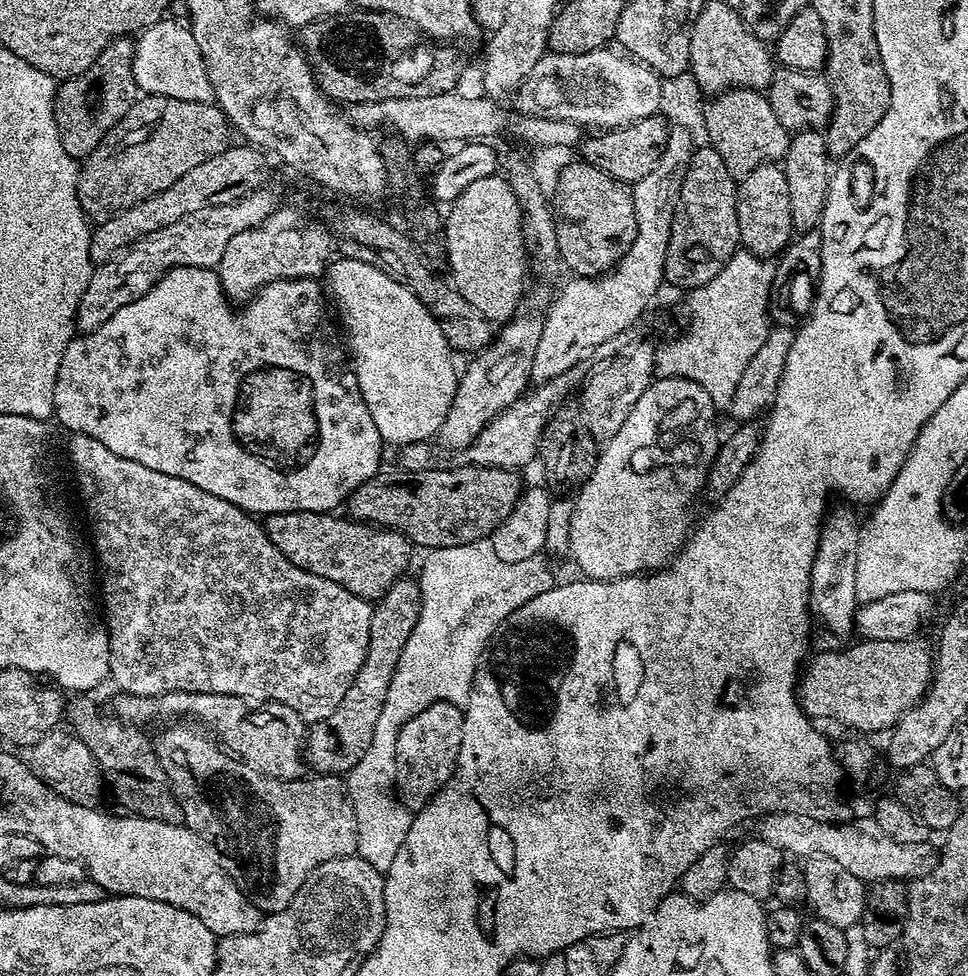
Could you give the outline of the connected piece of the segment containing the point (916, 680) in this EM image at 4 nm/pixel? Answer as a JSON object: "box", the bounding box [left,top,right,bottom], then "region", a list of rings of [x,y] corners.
{"box":[798,638,934,732],"region":[[[901,638],[898,640],[865,640],[853,648],[841,652],[822,652],[812,664],[808,677],[803,677],[798,696],[809,717],[829,716],[840,724],[849,724],[860,732],[880,732],[884,727],[895,725],[908,708],[914,707],[923,699],[934,675],[934,652],[924,640]]]}

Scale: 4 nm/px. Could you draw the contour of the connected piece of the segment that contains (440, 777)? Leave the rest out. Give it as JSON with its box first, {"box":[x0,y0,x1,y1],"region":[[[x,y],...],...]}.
{"box":[396,702,465,810],"region":[[[434,702],[401,726],[396,739],[396,794],[403,804],[416,810],[423,808],[451,778],[456,770],[465,719],[461,705]]]}

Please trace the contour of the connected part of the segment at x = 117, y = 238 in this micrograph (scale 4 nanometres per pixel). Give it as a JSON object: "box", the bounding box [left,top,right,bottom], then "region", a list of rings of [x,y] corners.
{"box":[91,146,265,262],"region":[[[229,146],[214,158],[202,162],[202,166],[194,166],[190,174],[182,174],[182,178],[178,178],[174,186],[123,208],[120,212],[111,213],[105,219],[108,221],[92,233],[91,259],[96,262],[111,260],[121,250],[127,249],[152,232],[178,222],[184,216],[218,204],[235,204],[237,200],[257,191],[263,185],[260,183],[264,180],[265,157],[255,147],[243,147]]]}

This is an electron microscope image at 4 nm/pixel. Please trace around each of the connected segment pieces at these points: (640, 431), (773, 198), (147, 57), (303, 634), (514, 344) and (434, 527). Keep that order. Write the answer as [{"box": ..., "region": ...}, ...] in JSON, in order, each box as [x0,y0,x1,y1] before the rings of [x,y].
[{"box":[568,376,718,580],"region":[[[683,376],[653,379],[642,398],[634,402],[634,410],[630,410],[630,418],[626,418],[622,430],[599,449],[596,467],[589,474],[588,481],[579,485],[577,492],[580,493],[572,500],[570,518],[568,552],[587,579],[617,580],[647,573],[655,565],[652,564],[655,560],[663,561],[683,545],[690,532],[688,519],[692,512],[688,507],[699,494],[718,452],[712,440],[688,439],[711,418],[712,411],[713,402],[698,382],[685,380]]]},{"box":[736,162,794,258],"region":[[[769,162],[743,173],[736,190],[736,209],[738,210],[738,228],[743,251],[753,252],[765,258],[779,257],[788,247],[794,236],[792,219],[790,218],[790,186],[786,186],[786,174],[779,163]]]},{"box":[132,18,213,103],"region":[[[171,18],[162,19],[139,33],[134,43],[132,73],[141,93],[178,98],[182,102],[213,103],[212,83],[204,65],[202,50],[198,50],[198,42],[187,23],[175,24]]]},{"box":[66,434,373,722],"region":[[[76,434],[73,435],[71,439],[72,441],[68,444],[68,450],[66,450],[66,460],[76,460],[76,472],[80,472],[80,488],[84,488],[84,500],[88,500],[88,512],[92,512],[92,524],[96,524],[96,540],[100,540],[100,557],[96,560],[104,560],[104,576],[108,578],[106,584],[108,586],[108,601],[102,604],[102,612],[106,617],[106,631],[108,634],[108,645],[110,646],[110,666],[108,670],[111,683],[116,683],[117,686],[120,687],[119,691],[121,693],[130,696],[161,696],[167,692],[213,692],[214,694],[241,696],[253,702],[272,700],[276,704],[290,706],[290,710],[294,710],[306,722],[327,720],[330,710],[332,710],[336,703],[346,694],[346,690],[352,680],[340,680],[340,678],[344,678],[344,676],[340,676],[340,672],[332,672],[332,670],[336,670],[336,668],[334,668],[336,658],[332,658],[330,654],[332,654],[332,652],[336,654],[336,650],[322,650],[322,648],[326,648],[326,646],[322,646],[320,640],[336,640],[336,638],[340,636],[340,632],[342,632],[342,638],[346,638],[346,640],[352,642],[352,644],[350,644],[350,648],[354,648],[352,654],[356,652],[356,656],[358,656],[358,662],[356,662],[357,666],[352,666],[352,672],[350,672],[350,674],[356,675],[364,661],[364,655],[368,649],[368,631],[370,630],[370,618],[372,617],[373,605],[369,603],[369,601],[363,600],[362,597],[355,596],[353,592],[346,590],[341,584],[336,584],[332,580],[327,580],[318,574],[307,572],[304,568],[294,566],[272,545],[268,533],[264,530],[263,523],[261,523],[259,519],[253,518],[236,504],[231,504],[222,498],[218,498],[214,494],[204,492],[201,488],[194,486],[190,482],[186,482],[180,478],[174,478],[170,474],[162,474],[162,470],[150,470],[150,466],[142,466],[142,462],[130,462],[130,458],[116,456],[110,450],[106,450],[106,446],[102,446],[102,442],[98,442],[89,436]]]},{"box":[438,314,544,450],"region":[[[517,314],[507,321],[497,336],[495,333],[491,343],[469,359],[473,360],[469,362],[468,369],[459,373],[454,402],[438,433],[438,440],[446,447],[457,450],[469,448],[494,417],[525,395],[524,387],[528,380],[533,379],[532,363],[544,321],[540,318],[523,320],[522,316]]]},{"box":[347,462,521,550],"region":[[[467,462],[461,465],[452,469],[429,466],[423,472],[395,470],[389,476],[378,474],[348,497],[347,515],[393,528],[423,550],[491,537],[492,531],[520,501],[521,473],[511,468],[480,468]]]}]

